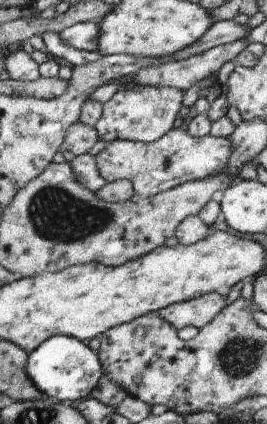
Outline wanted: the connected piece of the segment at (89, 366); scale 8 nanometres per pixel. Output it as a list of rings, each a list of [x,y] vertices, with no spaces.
[[[58,335],[45,342],[35,352],[31,352],[28,365],[29,375],[32,376],[36,386],[53,400],[81,400],[89,394],[96,394],[97,386],[106,376],[104,364],[100,354],[91,346],[87,346],[79,338],[70,335]]]

